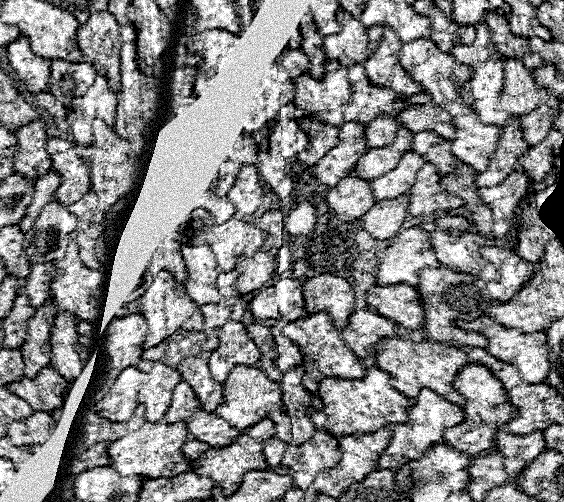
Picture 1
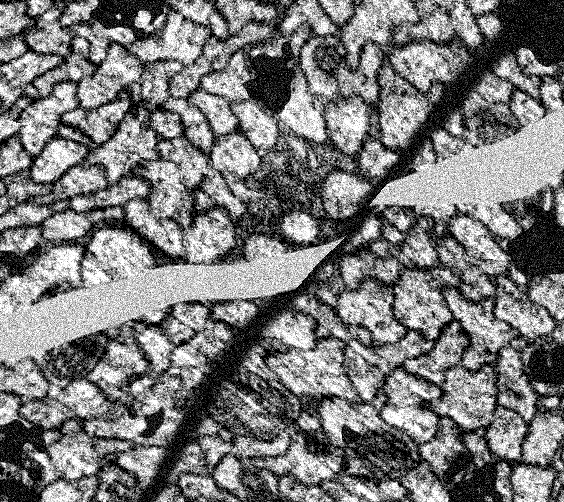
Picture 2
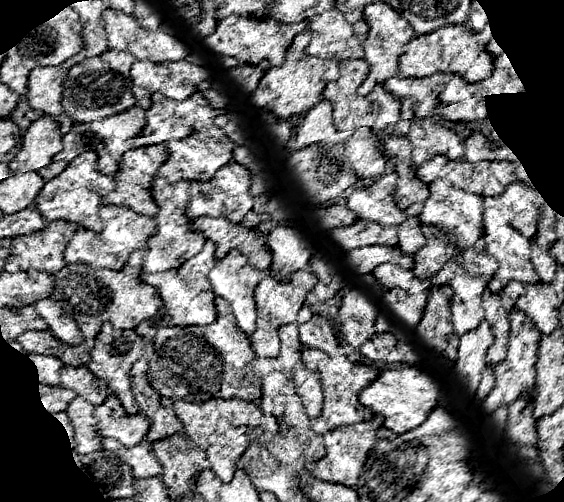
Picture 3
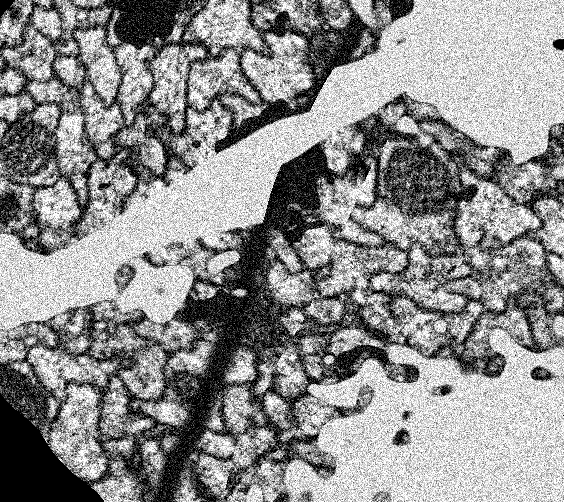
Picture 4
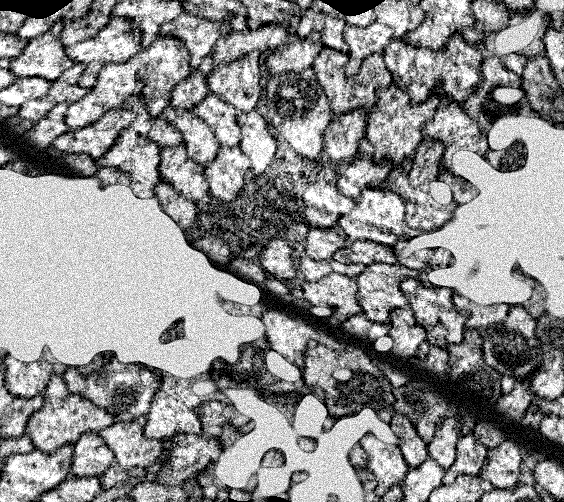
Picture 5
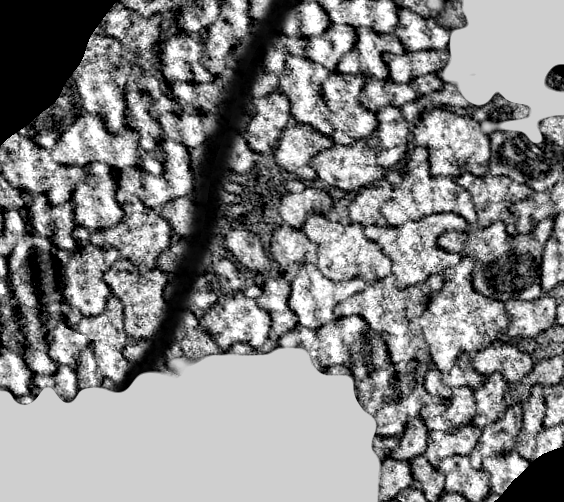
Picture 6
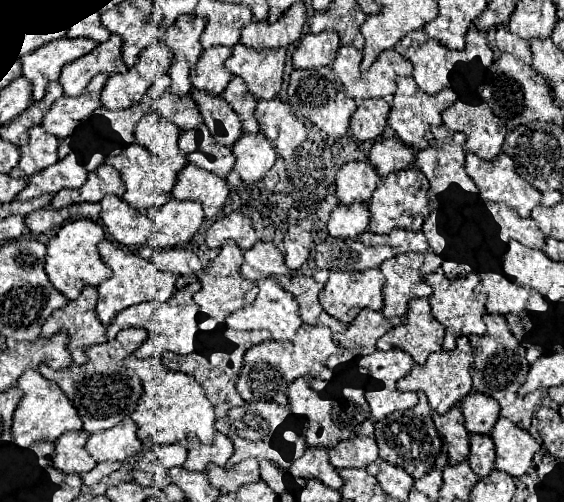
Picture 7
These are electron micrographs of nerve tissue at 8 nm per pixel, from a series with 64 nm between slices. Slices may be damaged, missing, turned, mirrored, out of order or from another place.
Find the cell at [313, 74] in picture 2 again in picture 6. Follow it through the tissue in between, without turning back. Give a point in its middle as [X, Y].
[152, 191]

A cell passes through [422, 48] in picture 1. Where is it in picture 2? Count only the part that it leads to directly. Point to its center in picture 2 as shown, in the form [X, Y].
[121, 69]

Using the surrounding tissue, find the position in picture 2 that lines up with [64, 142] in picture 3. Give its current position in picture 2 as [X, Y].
[533, 411]

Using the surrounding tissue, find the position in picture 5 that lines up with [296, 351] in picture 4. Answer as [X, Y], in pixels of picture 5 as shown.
[188, 200]

